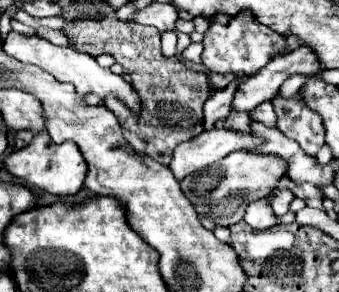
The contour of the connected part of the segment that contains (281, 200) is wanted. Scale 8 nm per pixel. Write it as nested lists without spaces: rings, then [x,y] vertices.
[[[280,189],[272,202],[272,209],[276,216],[282,216],[289,211],[290,203],[295,195],[289,189]]]

